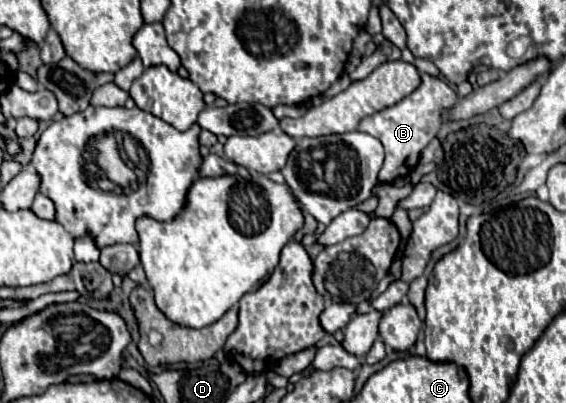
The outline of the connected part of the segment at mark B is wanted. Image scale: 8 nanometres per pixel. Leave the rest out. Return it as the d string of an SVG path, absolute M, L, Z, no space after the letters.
M422 73L422 85L414 93L404 97L400 103L388 109L382 109L370 117L364 117L360 121L358 131L376 137L384 145L384 151L386 151L384 165L378 173L380 183L392 183L394 179L406 177L412 173L412 169L416 167L420 159L420 151L434 139L434 135L438 133L442 125L442 115L456 101L458 101L458 95L450 89L450 85L444 79Z

